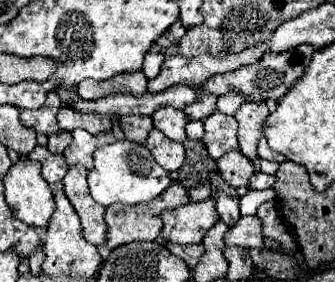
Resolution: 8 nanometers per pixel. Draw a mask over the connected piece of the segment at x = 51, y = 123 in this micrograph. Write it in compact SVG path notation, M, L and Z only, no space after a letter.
M52 91L48 93L46 97L46 103L40 107L40 109L32 109L32 111L20 111L20 121L34 129L38 135L52 135L52 133L58 133L58 123L56 123L56 115L58 115L58 109L60 109L62 101L60 97Z

